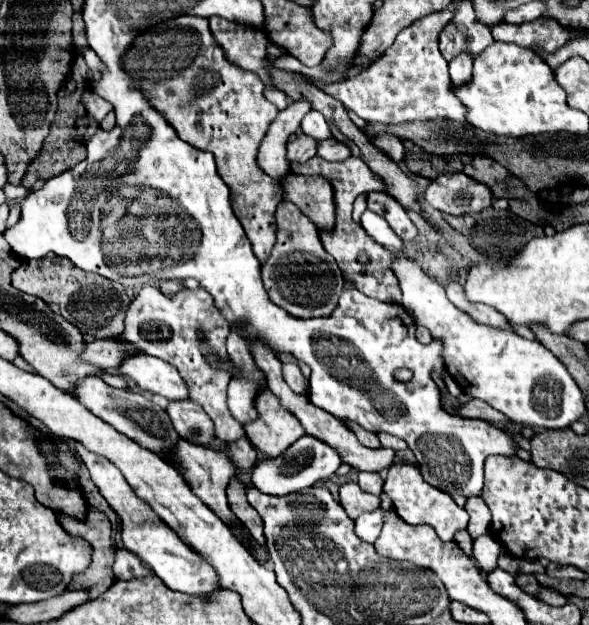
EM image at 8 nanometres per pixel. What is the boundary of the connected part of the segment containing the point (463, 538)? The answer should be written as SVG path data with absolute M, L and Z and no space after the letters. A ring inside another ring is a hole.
M459 531L454 536L454 541L458 543L459 547L468 555L469 557L472 557L474 559L474 563L476 563L476 567L480 569L480 572L482 573L482 578L486 580L486 575L482 571L482 568L480 567L479 563L476 561L473 551L472 551L472 538L470 537L469 533L467 531Z

